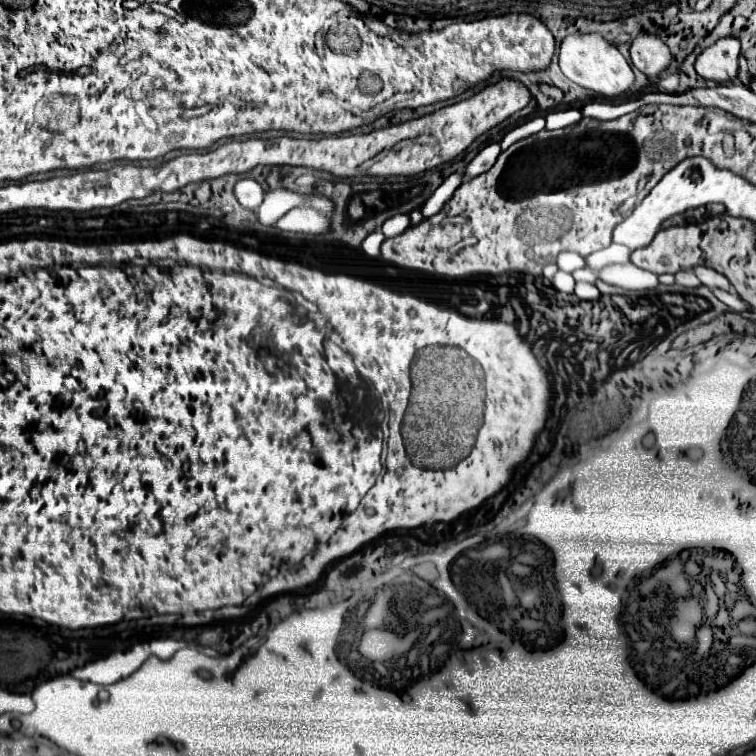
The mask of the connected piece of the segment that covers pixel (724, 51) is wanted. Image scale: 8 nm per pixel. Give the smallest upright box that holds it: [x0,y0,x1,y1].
[695,37,741,83]

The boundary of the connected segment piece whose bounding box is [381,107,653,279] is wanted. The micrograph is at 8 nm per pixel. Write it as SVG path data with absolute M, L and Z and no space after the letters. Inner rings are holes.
M641 107L641 113L633 111L629 115L623 115L619 119L613 119L613 121L597 121L597 119L585 119L583 117L579 123L575 123L571 127L555 129L555 131L543 129L543 133L537 133L537 135L531 135L531 137L525 137L525 139L513 143L509 149L505 149L497 157L495 165L487 173L481 173L481 175L465 181L457 189L457 193L451 197L451 201L445 203L443 209L435 217L423 219L419 225L407 227L401 235L397 235L393 239L385 239L381 243L381 257L385 261L395 263L395 265L405 267L405 269L417 269L417 271L425 271L425 273L437 273L437 275L451 277L451 279L479 275L479 273L483 273L483 275L487 275L487 273L501 275L501 273L519 273L519 271L531 273L531 275L537 277L537 275L541 275L543 265L555 261L557 253L559 253L557 267L561 271L571 273L575 269L585 267L581 255L589 255L589 253L595 253L599 249L605 249L611 243L611 231L615 229L617 223L623 221L623 211L629 211L631 205L637 205L637 199L643 199L645 197L645 189L649 189L649 149L643 149L643 143L649 141L649 113L653 113L653 109Z

